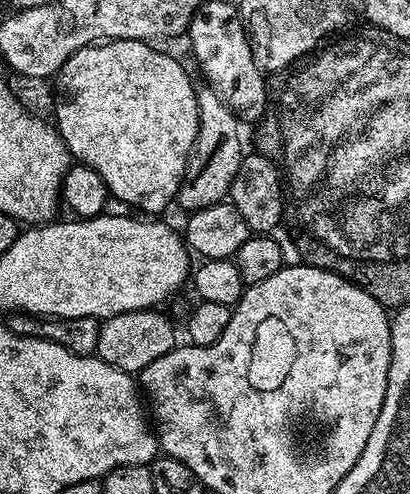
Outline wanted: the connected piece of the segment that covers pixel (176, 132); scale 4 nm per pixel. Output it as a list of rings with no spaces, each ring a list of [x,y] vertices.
[[[108,40],[101,44],[89,44],[86,48],[76,50],[76,54],[72,54],[72,58],[68,58],[68,62],[64,62],[64,66],[57,72],[56,81],[52,88],[52,108],[54,106],[53,123],[58,129],[58,134],[62,141],[66,143],[71,157],[77,163],[86,164],[92,170],[96,170],[96,174],[100,174],[100,178],[104,178],[107,193],[115,200],[123,200],[128,202],[131,209],[140,211],[142,214],[158,214],[154,212],[162,212],[169,204],[175,203],[178,188],[182,184],[182,179],[186,173],[186,162],[191,152],[194,151],[194,143],[196,142],[196,134],[198,133],[198,93],[196,84],[190,81],[190,76],[186,73],[186,68],[174,56],[169,56],[166,52],[161,52],[161,47],[155,46],[153,43],[144,40]]]

